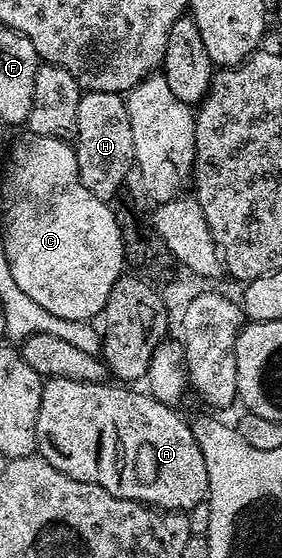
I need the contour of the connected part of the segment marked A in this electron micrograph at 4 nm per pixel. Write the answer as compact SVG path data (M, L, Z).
M72 378L47 379L42 385L40 418L36 418L37 455L56 466L56 470L68 474L68 478L92 482L116 498L165 508L168 512L195 508L207 499L210 487L208 466L204 466L204 454L200 454L189 423L182 421L175 409L162 404L149 391L133 392L130 388L133 387L118 382L89 384L74 382Z

